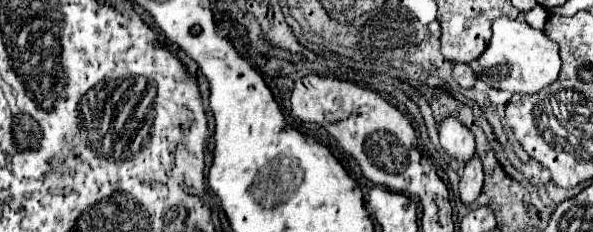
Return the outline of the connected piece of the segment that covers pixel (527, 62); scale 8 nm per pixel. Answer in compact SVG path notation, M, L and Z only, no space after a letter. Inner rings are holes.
M500 17L492 23L492 39L486 51L472 63L478 79L500 91L536 95L558 79L560 55L558 43L550 41L542 31L532 29L524 19Z

